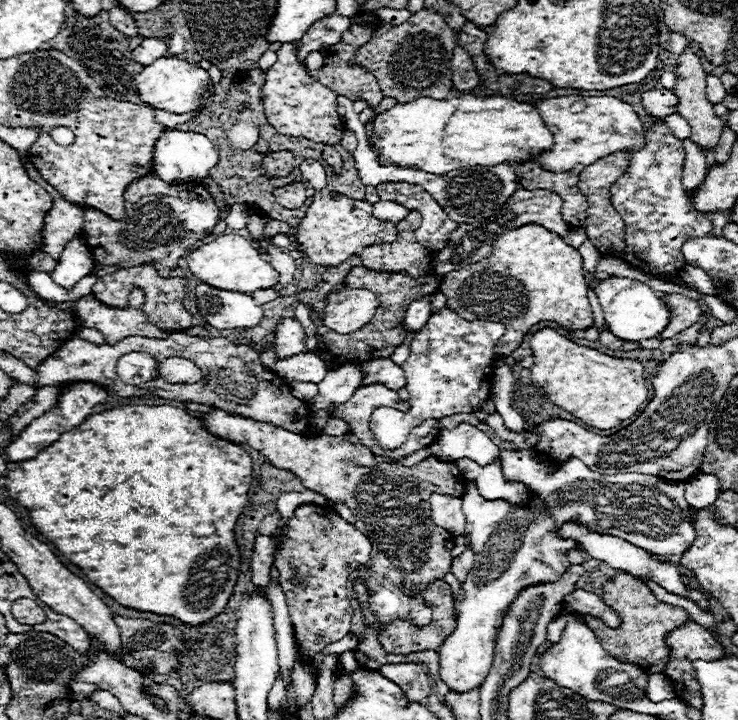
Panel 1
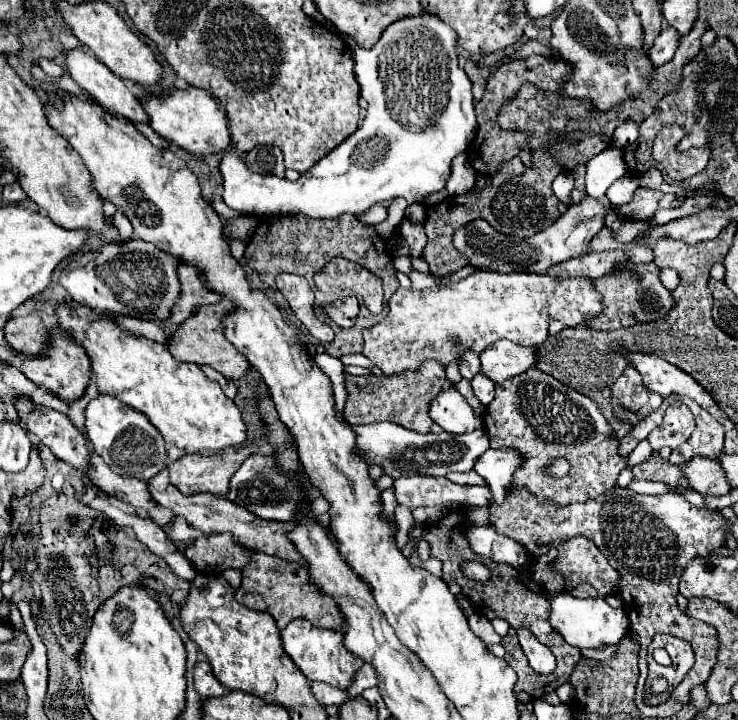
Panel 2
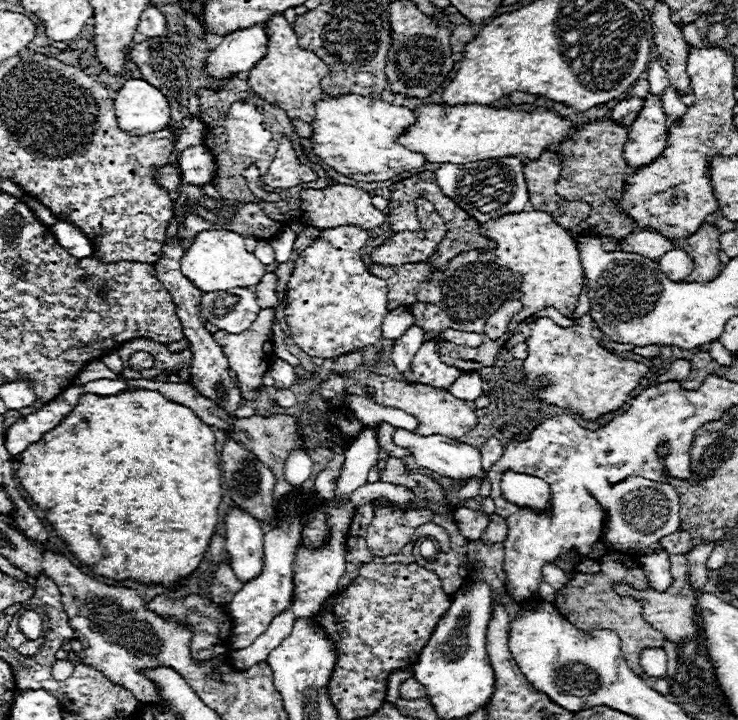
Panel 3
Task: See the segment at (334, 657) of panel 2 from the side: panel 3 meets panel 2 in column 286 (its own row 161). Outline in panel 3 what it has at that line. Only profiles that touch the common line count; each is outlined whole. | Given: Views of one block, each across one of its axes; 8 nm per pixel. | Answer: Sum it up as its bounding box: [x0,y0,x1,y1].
[624,94,668,170]

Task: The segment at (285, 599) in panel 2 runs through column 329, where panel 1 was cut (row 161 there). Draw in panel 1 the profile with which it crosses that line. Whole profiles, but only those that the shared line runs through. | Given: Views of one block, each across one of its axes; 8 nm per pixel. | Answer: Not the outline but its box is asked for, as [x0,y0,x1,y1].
[578,150,628,256]

